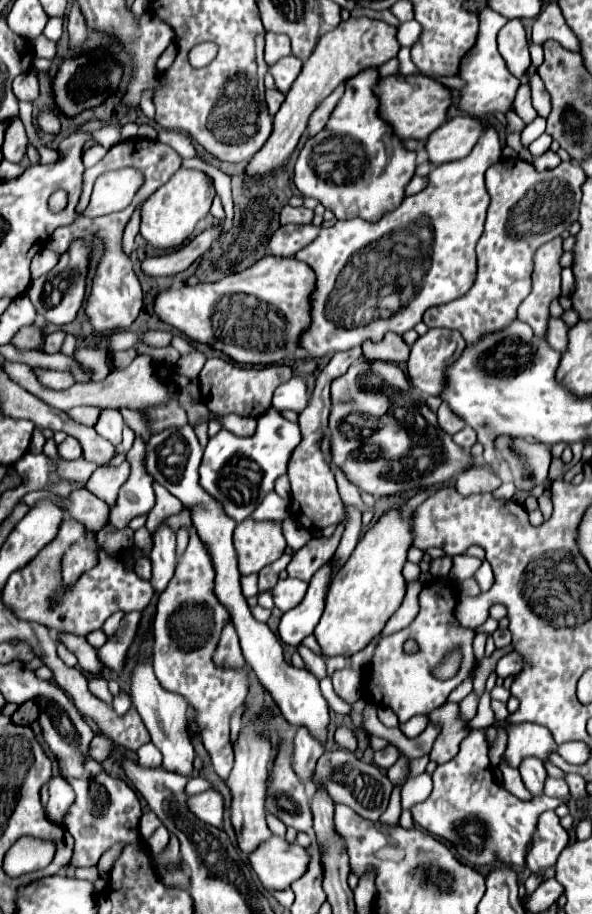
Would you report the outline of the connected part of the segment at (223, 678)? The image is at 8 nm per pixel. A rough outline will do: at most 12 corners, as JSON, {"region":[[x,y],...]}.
{"region":[[187,506],[189,530],[155,614],[153,668],[181,694],[221,780],[249,672],[213,662],[229,610]]}

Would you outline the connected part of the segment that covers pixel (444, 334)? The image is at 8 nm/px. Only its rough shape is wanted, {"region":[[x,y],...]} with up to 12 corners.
{"region":[[433,328],[413,342],[409,382],[425,396],[441,392],[441,374],[467,342]]}

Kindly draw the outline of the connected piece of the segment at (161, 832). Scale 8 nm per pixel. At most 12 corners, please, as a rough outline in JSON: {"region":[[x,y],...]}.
{"region":[[159,826],[149,838],[149,850],[157,862],[157,850],[167,846],[169,832]]}

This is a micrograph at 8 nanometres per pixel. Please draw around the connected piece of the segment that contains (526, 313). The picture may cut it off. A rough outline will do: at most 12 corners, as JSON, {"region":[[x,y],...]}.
{"region":[[561,238],[533,256],[531,292],[517,318],[545,338],[549,304],[561,294]]}

